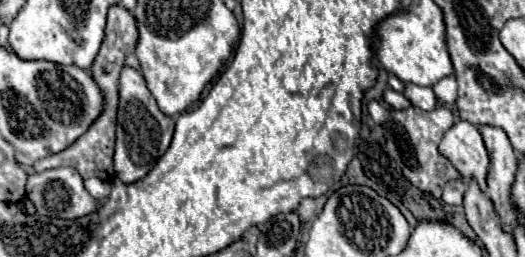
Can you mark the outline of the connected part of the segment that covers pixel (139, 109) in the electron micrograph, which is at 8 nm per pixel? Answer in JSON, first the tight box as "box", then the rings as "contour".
{"box":[114,66,174,184],"contour":[[[126,66],[120,76],[120,108],[118,108],[118,128],[116,128],[116,152],[114,152],[116,176],[128,184],[144,178],[152,170],[152,166],[158,162],[158,158],[168,150],[172,134],[174,134],[174,120],[158,108],[154,96],[146,88],[146,80],[142,78],[142,74]]]}

